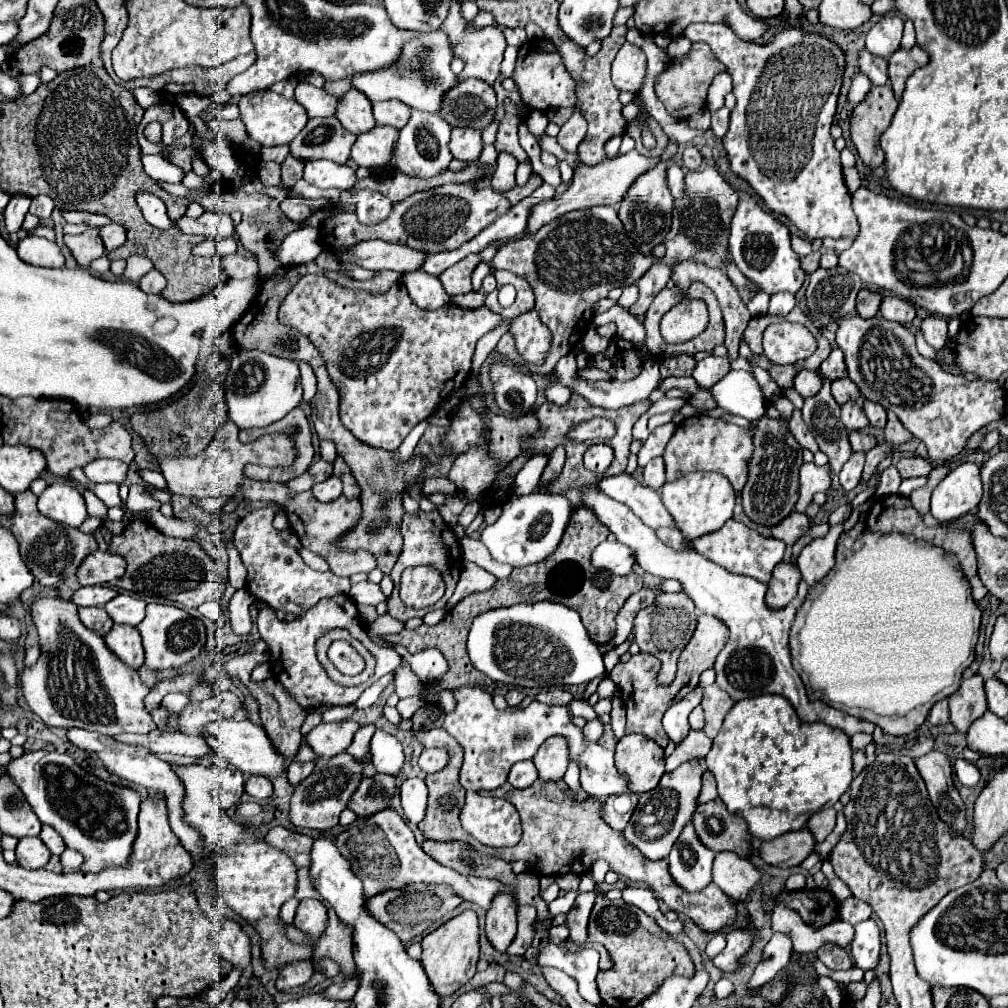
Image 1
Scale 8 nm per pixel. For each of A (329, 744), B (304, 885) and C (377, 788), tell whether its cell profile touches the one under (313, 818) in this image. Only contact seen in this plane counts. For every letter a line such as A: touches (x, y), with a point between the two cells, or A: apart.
A: touches (335, 755)
B: apart
C: touches (353, 793)

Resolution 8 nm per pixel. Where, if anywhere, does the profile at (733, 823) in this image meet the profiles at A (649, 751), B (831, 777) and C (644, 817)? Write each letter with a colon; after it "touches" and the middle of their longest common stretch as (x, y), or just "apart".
A: apart
B: touches (738, 815)
C: touches (695, 811)

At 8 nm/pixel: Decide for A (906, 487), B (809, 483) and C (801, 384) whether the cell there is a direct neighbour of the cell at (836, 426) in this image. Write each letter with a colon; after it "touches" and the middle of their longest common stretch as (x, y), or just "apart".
A: apart
B: touches (830, 469)
C: touches (819, 391)

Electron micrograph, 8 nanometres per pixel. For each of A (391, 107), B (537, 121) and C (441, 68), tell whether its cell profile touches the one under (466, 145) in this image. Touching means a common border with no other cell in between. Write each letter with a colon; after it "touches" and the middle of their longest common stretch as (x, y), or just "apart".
A: apart
B: apart
C: apart

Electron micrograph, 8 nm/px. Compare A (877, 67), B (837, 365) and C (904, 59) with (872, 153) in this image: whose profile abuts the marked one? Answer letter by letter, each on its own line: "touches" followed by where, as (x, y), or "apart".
A: touches (880, 85)
B: apart
C: touches (893, 91)

